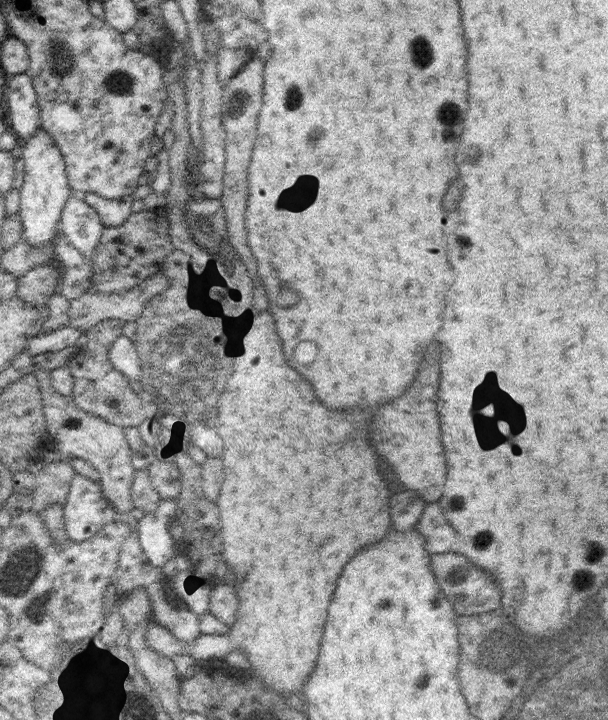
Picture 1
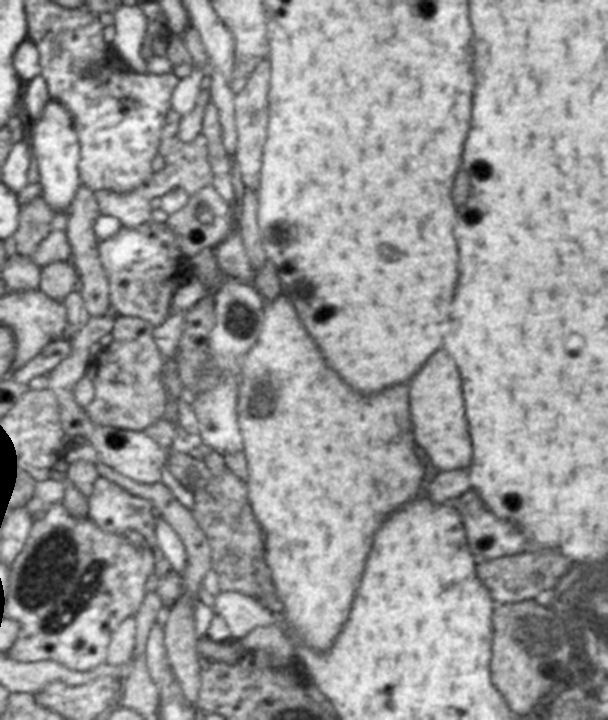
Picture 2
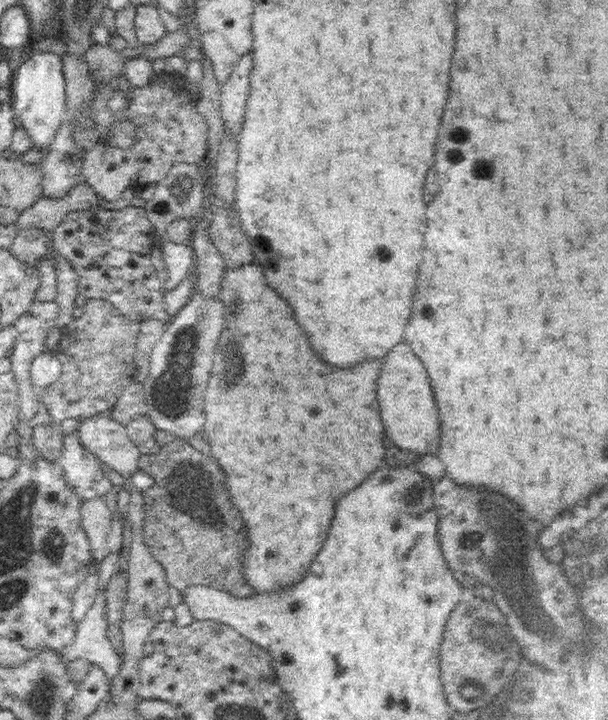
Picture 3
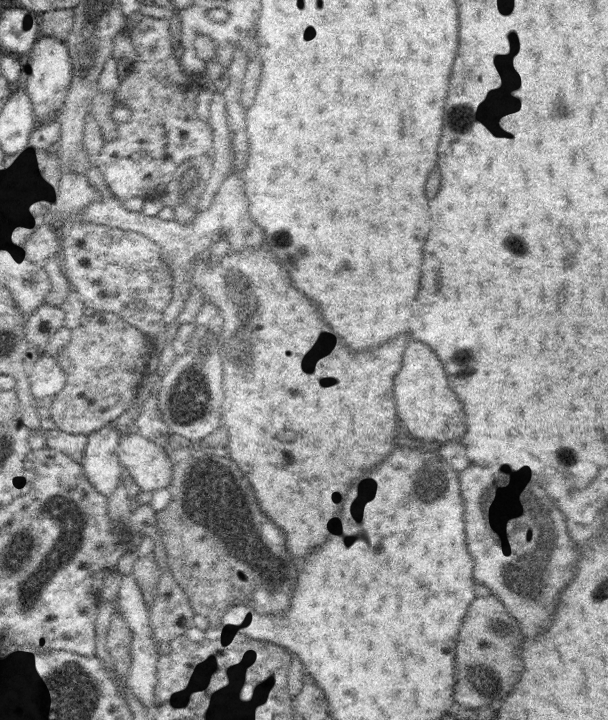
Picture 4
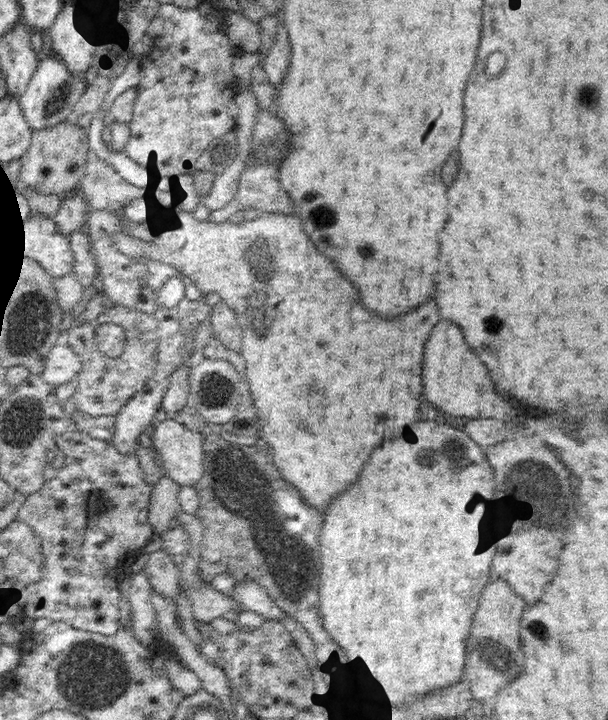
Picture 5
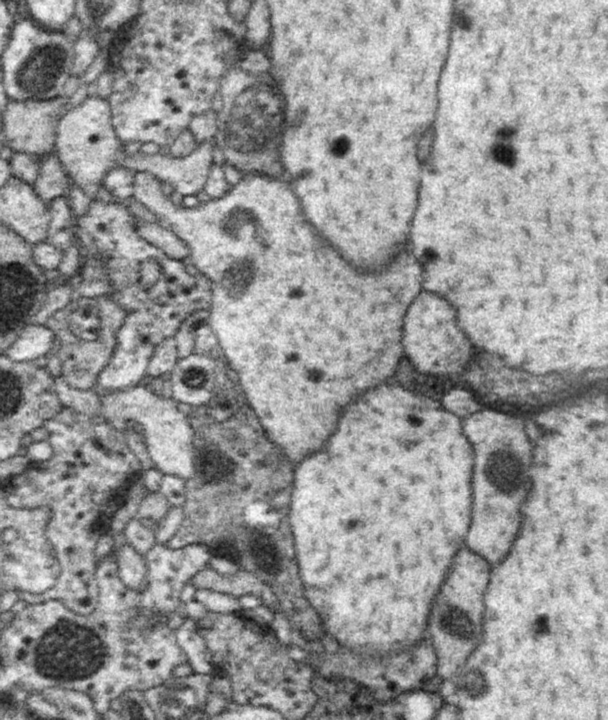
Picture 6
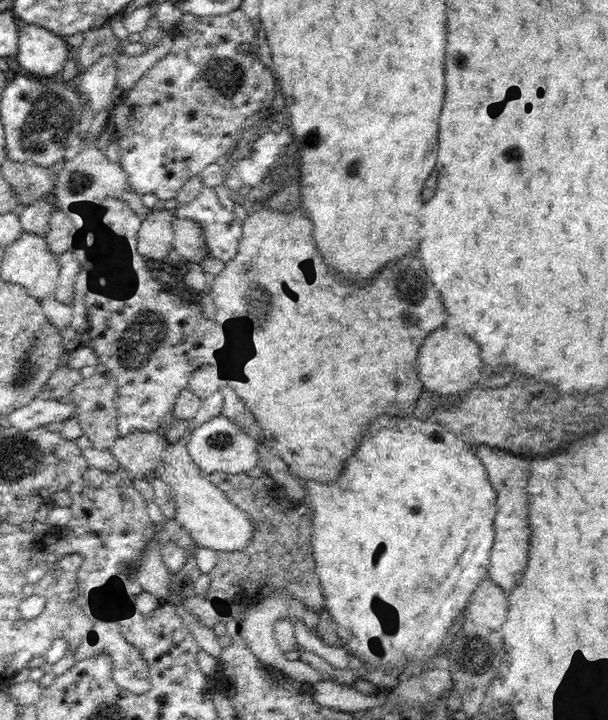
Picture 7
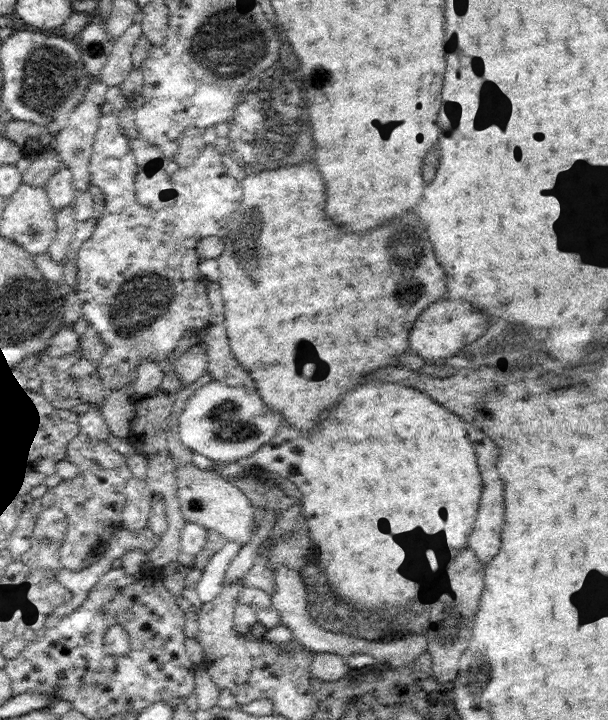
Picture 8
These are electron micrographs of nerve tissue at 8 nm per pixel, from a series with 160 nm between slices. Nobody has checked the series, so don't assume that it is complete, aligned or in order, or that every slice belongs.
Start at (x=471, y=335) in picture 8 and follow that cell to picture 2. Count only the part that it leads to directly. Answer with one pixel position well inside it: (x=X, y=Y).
(x=437, y=413)

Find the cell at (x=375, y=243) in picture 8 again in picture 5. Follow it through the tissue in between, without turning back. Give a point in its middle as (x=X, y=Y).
(x=330, y=382)

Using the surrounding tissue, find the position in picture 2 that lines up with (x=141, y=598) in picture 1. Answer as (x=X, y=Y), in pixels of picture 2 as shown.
(x=169, y=604)

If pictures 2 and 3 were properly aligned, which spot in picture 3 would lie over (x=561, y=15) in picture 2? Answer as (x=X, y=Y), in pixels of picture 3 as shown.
(x=547, y=22)

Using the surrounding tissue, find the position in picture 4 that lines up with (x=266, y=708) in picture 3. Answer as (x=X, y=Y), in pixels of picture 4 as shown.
(x=286, y=714)

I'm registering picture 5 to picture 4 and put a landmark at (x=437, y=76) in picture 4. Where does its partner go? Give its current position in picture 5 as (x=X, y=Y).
(x=462, y=65)

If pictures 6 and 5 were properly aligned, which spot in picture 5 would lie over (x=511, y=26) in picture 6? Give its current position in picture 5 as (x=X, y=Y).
(x=534, y=44)

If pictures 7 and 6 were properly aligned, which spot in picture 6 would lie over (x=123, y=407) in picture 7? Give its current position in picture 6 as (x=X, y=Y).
(x=110, y=343)

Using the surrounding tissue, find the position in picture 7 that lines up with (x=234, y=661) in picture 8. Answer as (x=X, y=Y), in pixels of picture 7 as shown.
(x=255, y=686)

